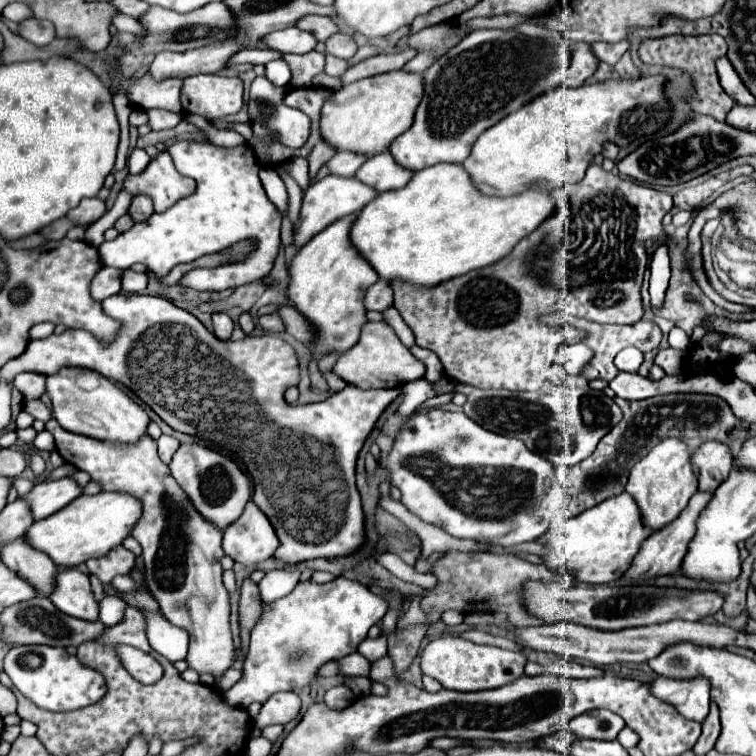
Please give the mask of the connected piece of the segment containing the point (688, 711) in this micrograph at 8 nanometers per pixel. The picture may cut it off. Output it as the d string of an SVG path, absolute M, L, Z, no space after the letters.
M657 677L649 683L651 695L661 701L671 703L683 717L691 721L705 721L709 713L709 683L703 677L677 681L667 677Z

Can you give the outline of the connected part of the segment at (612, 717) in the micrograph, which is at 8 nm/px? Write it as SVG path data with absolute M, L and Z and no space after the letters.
M607 709L583 713L571 719L567 725L563 725L563 729L575 733L577 737L603 739L603 741L613 741L623 727L625 727L625 721L617 713L611 713Z

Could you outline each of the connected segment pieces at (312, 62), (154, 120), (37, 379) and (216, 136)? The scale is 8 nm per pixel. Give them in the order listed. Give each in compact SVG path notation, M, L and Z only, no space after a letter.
M307 53L307 55L283 55L283 59L289 63L293 79L293 87L309 87L311 79L323 71L325 67L325 55L323 53Z
M147 109L149 115L149 125L153 127L151 131L161 131L161 129L171 129L182 120L182 115L163 109Z
M23 372L15 377L15 387L24 399L39 399L45 393L45 375Z
M190 114L186 119L194 125L197 125L197 127L205 133L207 141L209 141L209 143L215 143L217 147L237 147L237 145L243 145L243 143L245 143L243 135L239 135L239 133L235 133L235 131L215 129L209 121L205 121L205 119L199 117L199 115Z

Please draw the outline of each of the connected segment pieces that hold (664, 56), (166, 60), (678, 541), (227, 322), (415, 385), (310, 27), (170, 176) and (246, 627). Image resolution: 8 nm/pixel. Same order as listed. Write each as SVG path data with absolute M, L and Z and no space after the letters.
M697 35L697 37L663 37L663 39L649 39L643 41L639 47L639 55L643 63L651 65L669 65L669 67L679 67L687 71L695 79L695 89L697 93L693 95L693 109L697 113L705 113L715 117L717 121L723 121L729 109L735 105L735 101L723 91L719 85L719 77L715 71L715 61L719 57L725 57L727 53L727 43L721 35Z
M241 41L233 43L215 43L203 49L191 49L185 53L171 53L163 51L155 55L155 61L151 63L151 77L155 81L171 79L171 77L191 77L199 73L217 73L225 67L227 59L243 49Z
M697 491L697 493L691 497L687 509L683 509L683 513L681 513L671 525L665 525L663 529L655 531L655 535L651 535L651 537L643 543L641 551L635 555L635 559L633 559L631 567L629 567L629 571L627 571L623 577L625 577L627 581L631 581L631 583L641 583L641 581L645 581L645 579L657 577L659 573L661 573L661 575L667 575L667 573L679 571L679 569L681 569L681 561L683 561L683 557L685 557L685 553L687 553L689 541L695 537L697 519L699 519L701 511L707 507L707 503L711 501L711 497L713 497L713 493Z
M213 313L213 333L219 339L229 339L233 331L233 321L227 313Z
M417 379L417 381L411 381L411 383L405 383L401 385L401 395L403 395L403 401L399 405L399 415L403 417L409 417L415 413L415 409L427 401L429 397L435 395L431 383L427 379Z
M307 15L303 19L299 19L297 23L299 29L313 33L319 41L327 41L327 37L339 33L339 25L333 23L333 19L329 17L317 17L317 15Z
M159 153L141 175L129 175L125 179L125 189L133 195L145 193L153 199L155 211L165 211L175 205L179 199L195 191L195 181L181 175L169 153Z
M245 579L243 587L241 587L241 597L239 597L239 627L242 645L240 651L242 656L238 658L244 658L248 652L249 635L251 635L253 625L261 617L261 605L263 605L263 601L259 595L259 587L251 579Z

